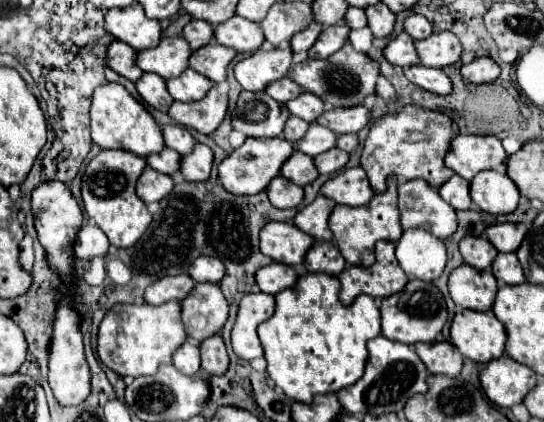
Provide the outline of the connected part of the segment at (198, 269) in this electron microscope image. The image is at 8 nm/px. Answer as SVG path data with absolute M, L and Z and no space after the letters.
M200 256L190 264L188 274L196 284L200 284L200 282L218 284L224 278L224 264L218 258Z

